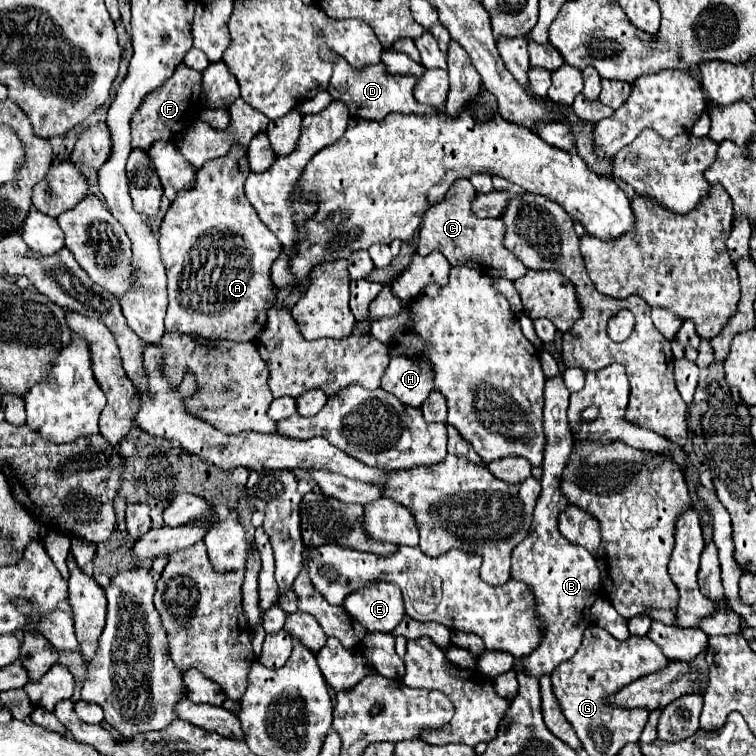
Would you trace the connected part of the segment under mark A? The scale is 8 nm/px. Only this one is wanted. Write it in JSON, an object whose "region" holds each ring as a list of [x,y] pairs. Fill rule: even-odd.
{"region":[[[232,143],[228,155],[206,161],[194,175],[194,183],[188,191],[180,191],[166,211],[158,245],[168,273],[168,311],[166,331],[178,331],[186,335],[200,335],[206,339],[230,339],[230,341],[254,341],[256,333],[264,325],[266,311],[276,301],[276,289],[270,283],[270,265],[278,257],[282,245],[276,235],[260,221],[254,207],[244,195],[244,181],[250,175],[248,147]]]}

